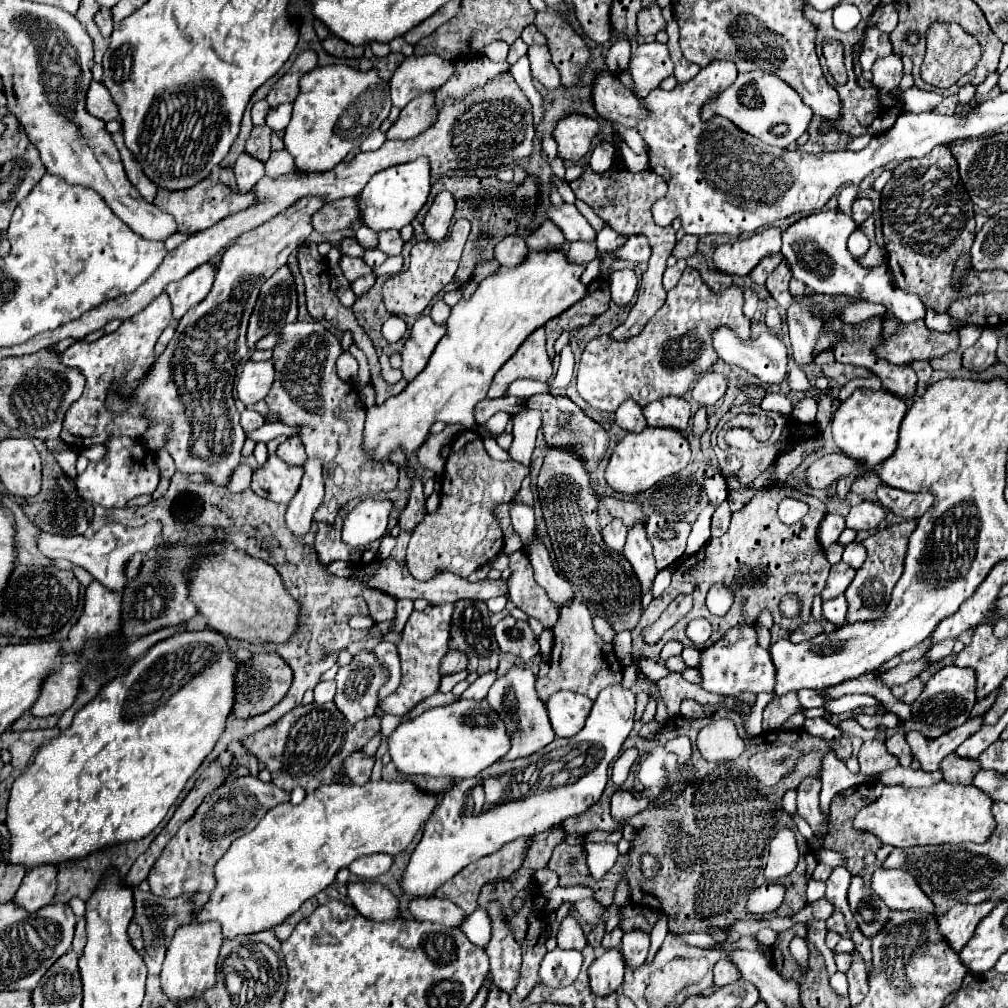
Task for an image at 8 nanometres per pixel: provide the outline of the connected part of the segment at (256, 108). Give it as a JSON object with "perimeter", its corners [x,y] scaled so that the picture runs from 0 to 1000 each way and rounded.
{"perimeter":[[[257,98],[257,100],[251,104],[251,108],[249,108],[251,124],[261,124],[261,122],[263,122],[261,116],[265,114],[265,110],[267,110],[267,102],[265,102],[263,98]]]}

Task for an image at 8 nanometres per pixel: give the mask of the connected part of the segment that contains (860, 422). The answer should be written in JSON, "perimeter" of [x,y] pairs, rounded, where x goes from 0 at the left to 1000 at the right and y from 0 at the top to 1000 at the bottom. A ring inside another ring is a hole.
{"perimeter":[[[850,386],[846,392],[832,402],[832,406],[826,412],[824,424],[826,424],[826,436],[830,443],[846,455],[858,457],[862,463],[868,463],[876,459],[882,451],[890,445],[890,434],[894,418],[900,410],[900,402],[894,394],[874,386],[874,388],[862,388],[862,386]]]}

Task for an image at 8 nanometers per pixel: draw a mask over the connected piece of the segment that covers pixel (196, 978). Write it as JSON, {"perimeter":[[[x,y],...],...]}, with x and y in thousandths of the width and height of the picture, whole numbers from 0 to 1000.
{"perimeter":[[[213,914],[207,916],[188,916],[178,920],[166,939],[166,947],[160,961],[160,981],[170,995],[180,997],[191,989],[199,989],[213,975],[215,947],[221,936],[219,920]]]}

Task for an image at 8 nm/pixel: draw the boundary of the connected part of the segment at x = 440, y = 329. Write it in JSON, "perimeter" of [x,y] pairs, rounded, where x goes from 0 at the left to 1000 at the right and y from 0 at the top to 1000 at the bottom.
{"perimeter":[[[418,314],[412,318],[406,336],[402,338],[400,344],[400,374],[404,378],[408,378],[414,370],[418,370],[432,346],[432,342],[438,338],[438,334],[441,332],[441,324],[439,322],[432,322],[428,314]]]}

